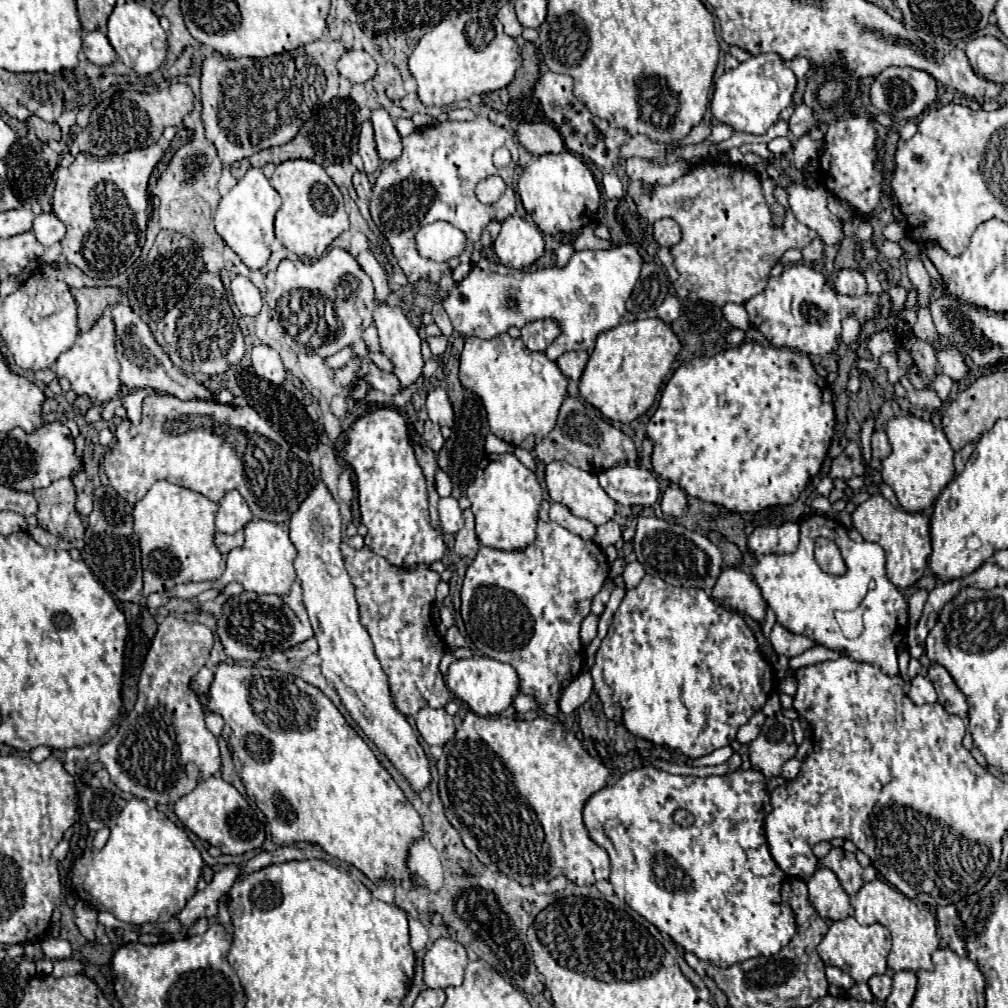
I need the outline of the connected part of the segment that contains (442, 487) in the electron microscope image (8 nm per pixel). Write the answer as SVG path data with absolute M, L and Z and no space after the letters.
M436 470L436 490L438 490L440 498L450 496L450 492L452 492L452 482L450 482L448 474L442 470Z

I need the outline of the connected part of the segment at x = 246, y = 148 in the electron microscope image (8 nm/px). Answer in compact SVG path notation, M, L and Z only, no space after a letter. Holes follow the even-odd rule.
M316 40L302 48L296 48L294 56L290 52L282 52L282 54L276 54L270 58L238 58L238 60L234 60L234 58L224 58L222 54L214 52L212 56L204 58L202 86L200 86L202 122L204 122L206 138L216 146L221 162L234 164L236 160L242 160L260 148L290 142L296 136L296 132L300 130L302 122L308 120L314 110L318 110L320 106L324 106L326 102L330 102L337 96L339 88L336 62L342 54L344 54L344 48L340 42ZM258 130L264 130L264 134L260 136ZM228 134L240 134L240 136L238 136L238 140L232 140Z

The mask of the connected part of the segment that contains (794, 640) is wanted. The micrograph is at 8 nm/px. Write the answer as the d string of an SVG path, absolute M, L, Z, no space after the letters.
M776 624L776 626L772 628L770 640L772 640L774 650L776 650L780 656L786 656L786 658L800 656L802 652L806 652L806 650L810 650L810 648L816 646L808 636L792 634L792 632L788 632L784 626L780 626L780 624Z

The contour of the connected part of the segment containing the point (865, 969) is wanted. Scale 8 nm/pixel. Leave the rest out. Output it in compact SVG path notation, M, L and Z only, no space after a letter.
M848 916L830 926L828 934L824 936L824 940L818 946L818 954L824 960L824 964L838 966L842 972L848 972L854 978L854 982L868 982L876 1000L884 1002L888 994L892 992L892 974L886 974L888 972L886 960L888 960L890 948L892 948L890 932L882 924L862 926L852 916Z

